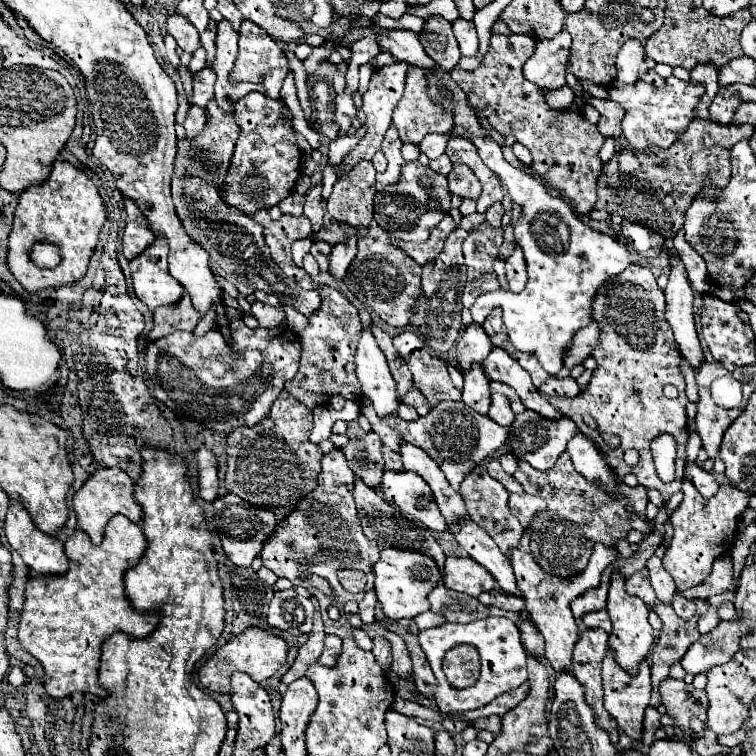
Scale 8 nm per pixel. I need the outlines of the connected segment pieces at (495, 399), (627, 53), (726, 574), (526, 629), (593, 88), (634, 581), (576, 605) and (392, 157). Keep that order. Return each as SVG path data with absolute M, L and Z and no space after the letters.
M491 393L491 411L489 411L489 417L497 423L497 425L511 425L513 419L515 419L515 413L511 411L511 405L509 405L509 399L501 393Z
M627 39L617 53L617 79L623 83L639 81L639 75L647 71L645 43L639 39Z
M719 557L713 563L713 571L711 575L699 583L697 587L691 587L687 591L679 591L681 597L687 599L707 599L711 595L719 595L725 591L735 591L735 581L733 581L733 565L729 561L729 557Z
M521 611L521 617L523 617L523 621L519 623L519 631L521 631L521 641L523 641L525 649L527 649L533 657L543 659L545 647L543 647L543 641L541 641L541 633L537 633L537 627L529 621L527 611Z
M579 80L581 87L584 88L585 91L590 93L594 98L597 99L608 99L609 98L609 91L604 87L599 85L595 85L587 80Z
M646 568L634 573L626 579L626 590L629 595L643 599L645 603L653 603L657 597L653 593L653 587L649 580L649 572Z
M615 565L607 567L607 571L601 575L601 585L599 587L585 591L583 595L579 595L577 599L571 601L571 611L573 611L573 615L577 619L581 615L589 613L589 611L601 611L601 609L605 609L605 605L607 605L607 589L609 589L609 581L611 581L611 573L613 571L621 573L621 569L615 567Z
M391 125L385 133L385 139L383 139L383 145L381 145L381 151L385 155L385 159L389 161L389 167L385 173L377 175L377 191L381 191L383 187L389 187L393 185L393 181L397 181L399 173L401 173L401 167L403 167L403 157L401 157L401 139L397 135L397 129Z

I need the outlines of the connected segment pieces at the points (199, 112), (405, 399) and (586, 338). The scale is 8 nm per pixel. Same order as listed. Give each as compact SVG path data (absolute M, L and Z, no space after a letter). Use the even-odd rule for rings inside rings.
M191 105L187 111L187 117L185 117L185 123L183 123L183 127L187 129L187 135L189 137L201 135L203 125L205 125L205 109Z
M409 389L409 391L401 397L401 403L405 403L405 405L417 409L419 415L425 415L425 413L429 411L429 407L427 407L427 399L425 399L417 389Z
M591 323L573 335L573 339L565 351L565 357L563 357L566 368L573 369L575 365L579 365L583 359L589 357L591 349L595 349L595 345L597 345L597 333L599 333L597 323Z

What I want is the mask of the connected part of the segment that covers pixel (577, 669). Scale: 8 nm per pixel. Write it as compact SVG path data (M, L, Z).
M585 629L575 645L573 653L573 675L585 687L585 701L595 713L599 729L605 729L611 743L619 741L617 721L605 711L603 685L601 685L601 661L607 653L607 633L603 629Z

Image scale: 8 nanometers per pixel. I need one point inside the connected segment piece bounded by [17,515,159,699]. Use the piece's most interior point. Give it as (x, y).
(66, 618)

